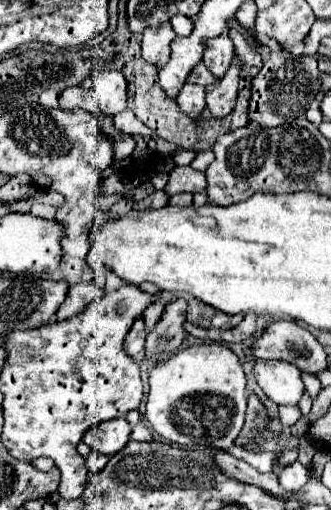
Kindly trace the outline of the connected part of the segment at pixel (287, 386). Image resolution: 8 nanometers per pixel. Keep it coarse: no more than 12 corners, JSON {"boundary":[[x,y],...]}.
{"boundary":[[258,361],[258,387],[276,405],[298,405],[304,383],[286,361]]}

